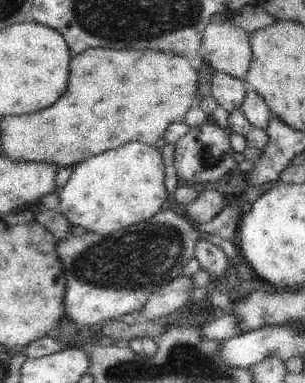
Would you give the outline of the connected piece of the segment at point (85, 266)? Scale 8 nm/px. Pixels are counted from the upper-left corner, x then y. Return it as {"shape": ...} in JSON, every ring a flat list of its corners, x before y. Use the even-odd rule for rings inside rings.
{"shape":[[167,207,145,222,111,234,88,233,87,236,69,236,59,241,57,254,66,280,64,303,67,316,95,331,100,325,119,320,125,314,142,312,152,294,157,294,181,276,185,264,194,257,200,239,205,238,221,247,229,259,238,255,238,247,232,241,195,230,192,224,189,218,179,216]]}

